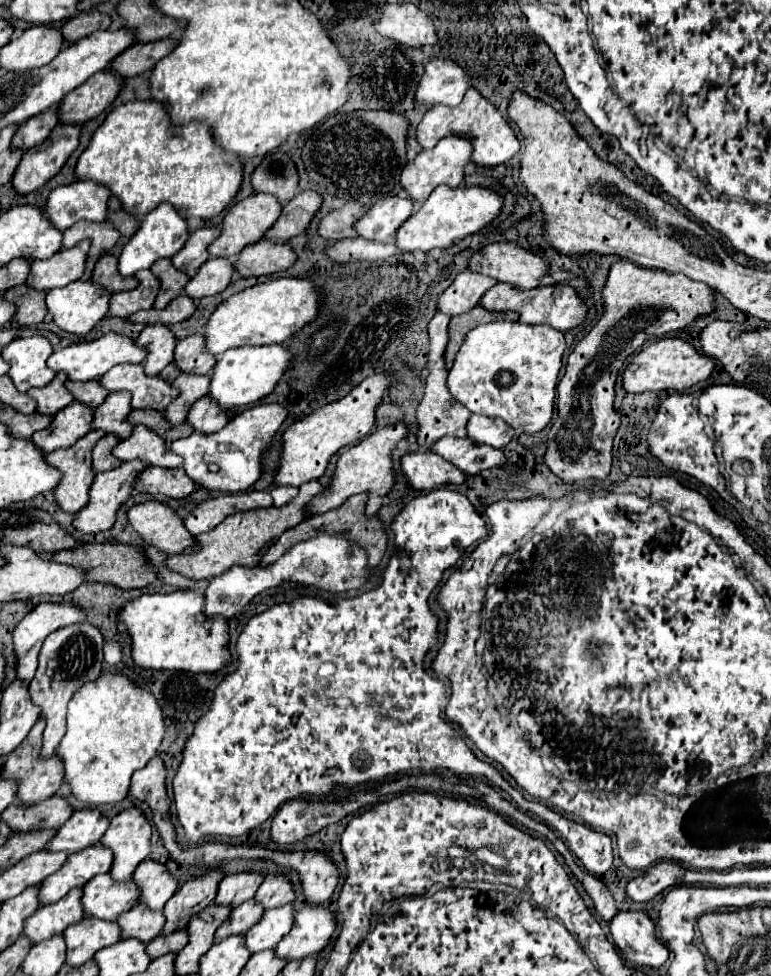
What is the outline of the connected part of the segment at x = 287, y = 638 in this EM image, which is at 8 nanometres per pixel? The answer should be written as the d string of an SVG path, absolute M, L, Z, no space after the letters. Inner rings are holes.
M439 488L439 490L431 490L429 494L419 494L417 498L413 498L405 508L403 512L395 518L393 522L393 534L395 534L395 544L397 548L405 548L401 550L397 556L391 558L385 574L383 574L383 582L375 588L375 590L369 590L361 596L355 596L355 598L337 598L333 602L327 602L327 600L317 600L317 598L297 598L293 602L285 602L285 604L277 604L273 608L267 608L265 612L253 616L245 630L241 632L239 640L237 640L237 670L227 674L225 680L217 686L215 690L215 698L213 698L213 704L209 708L209 712L205 716L199 718L197 726L195 726L195 732L193 736L187 740L185 744L185 752L183 752L183 762L179 766L179 772L177 776L173 778L173 798L175 798L175 808L177 808L177 816L179 816L179 822L183 824L185 828L185 836L189 842L197 844L205 838L215 838L215 836L223 836L223 838L241 838L245 832L257 828L259 824L263 824L269 816L273 816L273 812L285 804L287 800L293 800L293 798L299 798L301 794L311 794L311 796L331 796L335 786L359 786L363 782L369 782L369 780L383 780L387 776L397 776L397 774L403 774L405 770L419 770L419 772L433 772L433 770L451 770L453 774L457 776L483 776L487 778L493 786L505 790L509 796L513 796L515 804L525 810L525 812L533 812L537 818L541 818L541 822L545 822L547 826L551 826L553 830L557 830L561 834L561 838L569 844L569 848L575 852L575 856L583 862L583 866L591 872L591 874L605 874L611 864L613 864L613 846L611 846L611 838L605 834L605 832L597 832L597 830L591 830L587 828L585 824L581 822L573 822L573 820L567 820L563 818L561 814L553 812L549 806L545 806L543 802L539 800L527 800L519 790L515 790L503 776L497 768L493 768L489 762L485 760L479 760L471 750L469 746L465 744L465 740L441 718L441 708L448 702L448 690L447 686L443 682L439 682L437 678L429 676L423 668L423 662L425 662L425 656L427 652L431 650L431 646L437 644L437 632L439 632L439 618L433 614L433 610L429 608L429 596L431 596L431 590L435 590L435 586L441 582L441 576L447 568L455 566L455 562L461 558L461 554L465 552L465 548L469 548L473 542L479 542L481 538L487 536L487 528L485 528L485 522L483 518L477 514L475 506L469 502L467 496L459 494L459 492L453 492L453 490L445 490L445 488ZM293 698L315 698L317 700L317 706L321 706L321 714L305 714L305 709L299 709L303 711L301 713L293 713L293 706L299 707L299 705L293 705Z

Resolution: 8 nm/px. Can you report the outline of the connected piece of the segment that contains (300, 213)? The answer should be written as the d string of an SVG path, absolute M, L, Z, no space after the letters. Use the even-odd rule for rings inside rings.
M307 190L307 192L299 192L289 204L283 206L283 214L277 220L277 224L265 234L265 238L275 238L275 240L289 240L297 234L301 234L313 220L313 216L319 212L323 204L321 194Z

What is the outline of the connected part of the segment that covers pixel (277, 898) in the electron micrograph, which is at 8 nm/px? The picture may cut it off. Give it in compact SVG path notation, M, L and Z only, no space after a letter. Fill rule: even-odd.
M269 874L263 884L259 886L255 900L263 904L265 910L275 908L275 906L283 906L287 902L295 900L295 890L291 886L291 880L287 876L275 876Z

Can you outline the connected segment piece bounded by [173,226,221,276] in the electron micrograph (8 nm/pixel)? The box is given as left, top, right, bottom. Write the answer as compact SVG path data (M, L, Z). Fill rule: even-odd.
M205 226L205 228L199 228L191 234L189 242L185 244L185 248L173 256L173 264L177 270L183 270L187 274L195 274L201 264L205 264L209 260L209 244L219 236L219 228L217 226Z

